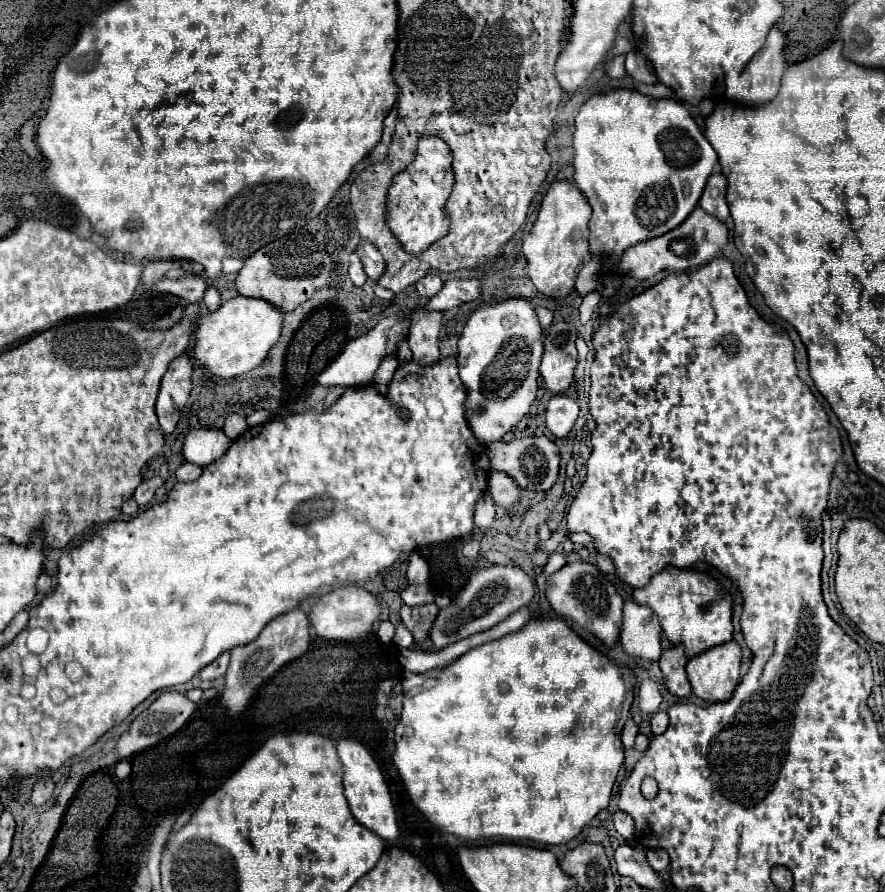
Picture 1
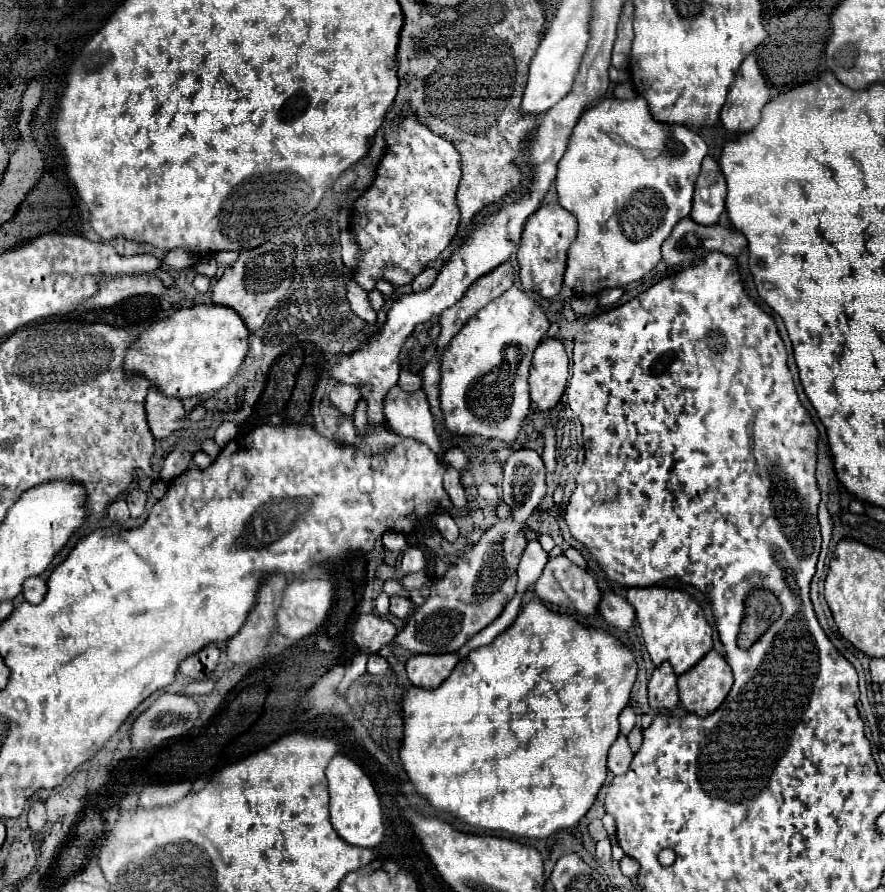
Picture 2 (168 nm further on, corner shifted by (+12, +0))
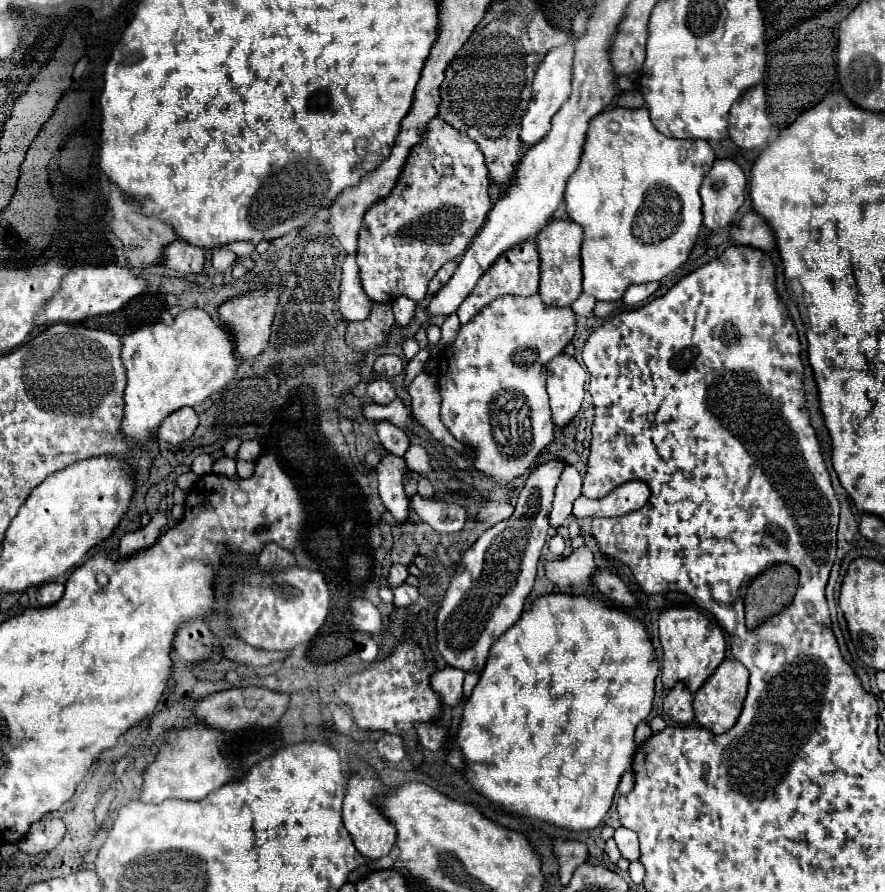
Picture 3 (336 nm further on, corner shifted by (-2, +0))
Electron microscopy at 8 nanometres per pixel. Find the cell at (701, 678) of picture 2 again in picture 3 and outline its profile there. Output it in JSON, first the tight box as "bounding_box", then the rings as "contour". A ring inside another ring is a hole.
{"bounding_box":[693,660,749,734],"contour":[[[737,660],[721,662],[721,666],[713,672],[713,676],[699,688],[699,692],[695,692],[693,708],[699,726],[711,730],[713,734],[723,734],[731,726],[735,726],[743,708],[743,700],[747,696],[747,682],[749,682],[749,670],[743,664],[739,664]]]}

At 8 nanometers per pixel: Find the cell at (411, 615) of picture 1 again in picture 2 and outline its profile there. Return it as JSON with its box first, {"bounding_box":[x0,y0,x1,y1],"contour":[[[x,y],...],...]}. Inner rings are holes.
{"bounding_box":[391,596,413,620],"contour":[[[393,596],[391,598],[391,614],[405,620],[411,616],[411,610],[413,610],[413,604],[409,598],[401,598],[401,596]]]}

